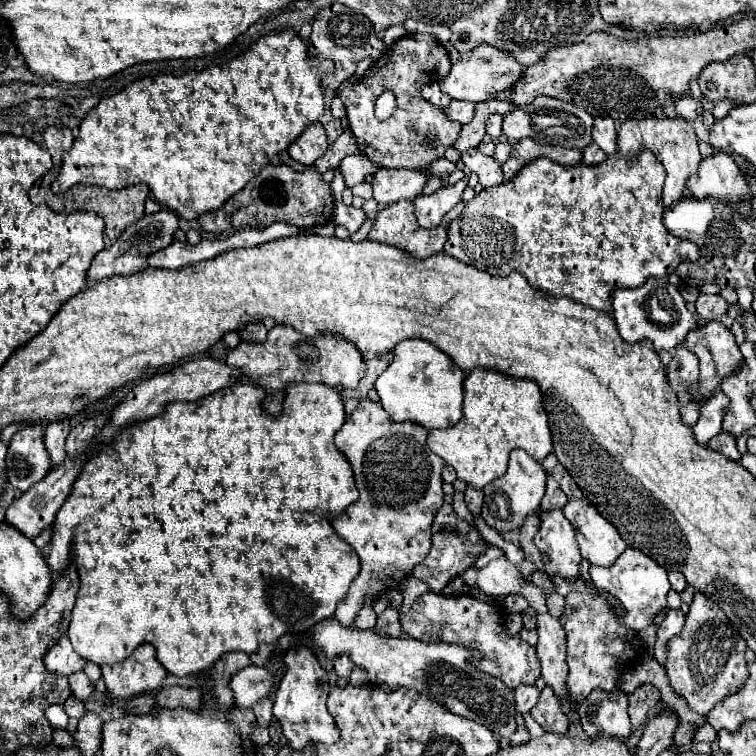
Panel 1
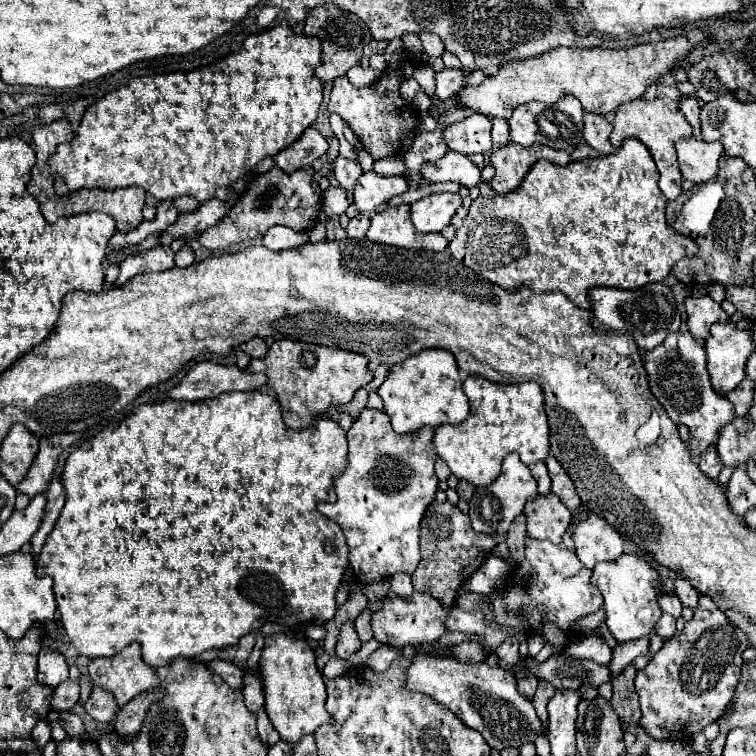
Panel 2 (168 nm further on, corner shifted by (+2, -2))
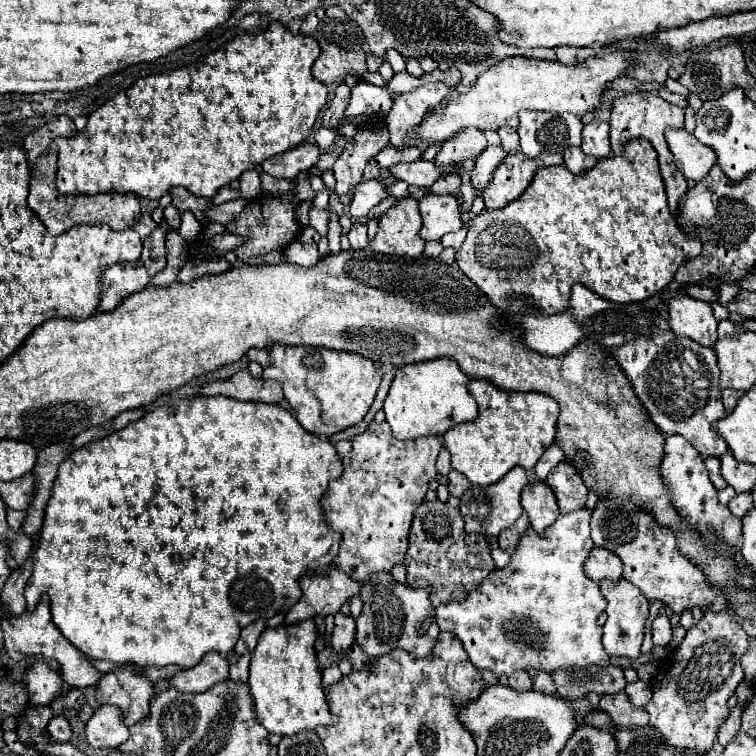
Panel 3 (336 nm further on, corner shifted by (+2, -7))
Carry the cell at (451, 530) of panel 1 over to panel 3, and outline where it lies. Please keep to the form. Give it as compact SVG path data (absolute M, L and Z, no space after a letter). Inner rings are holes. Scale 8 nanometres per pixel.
M423 501L413 515L409 531L409 549L405 555L407 583L411 587L429 587L433 607L451 599L463 601L493 569L491 549L481 533L465 533L461 513L449 503Z

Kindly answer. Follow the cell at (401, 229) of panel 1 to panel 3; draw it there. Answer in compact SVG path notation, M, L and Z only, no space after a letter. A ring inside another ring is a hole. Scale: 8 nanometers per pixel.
M413 197L401 199L379 217L379 231L371 241L375 253L417 257L423 253L425 241L419 237L421 217Z

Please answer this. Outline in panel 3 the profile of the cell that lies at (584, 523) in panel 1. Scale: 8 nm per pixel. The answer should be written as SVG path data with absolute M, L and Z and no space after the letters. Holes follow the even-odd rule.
M595 547L589 555L589 559L585 561L585 573L595 583L599 583L603 579L619 581L621 571L623 571L621 559L615 553L611 553L607 549L601 549L601 547Z

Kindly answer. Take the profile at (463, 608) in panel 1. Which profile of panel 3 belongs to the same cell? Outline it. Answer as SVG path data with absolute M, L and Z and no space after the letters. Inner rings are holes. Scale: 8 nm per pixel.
M375 573L361 585L359 597L363 601L363 609L355 619L355 641L371 659L379 659L395 649L405 649L417 657L427 657L433 651L439 627L433 621L435 609L429 601L429 589L413 589L395 581L391 573Z

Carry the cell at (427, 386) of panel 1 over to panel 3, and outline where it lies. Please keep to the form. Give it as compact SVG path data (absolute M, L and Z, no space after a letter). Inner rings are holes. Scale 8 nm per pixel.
M431 359L425 363L399 367L383 405L393 435L397 439L443 435L447 429L459 423L473 421L477 417L477 403L467 391L467 385L469 377L451 359Z

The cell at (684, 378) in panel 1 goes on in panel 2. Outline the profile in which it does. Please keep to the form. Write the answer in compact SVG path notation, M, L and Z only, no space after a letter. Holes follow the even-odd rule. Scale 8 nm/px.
M673 332L665 338L665 344L661 344L659 348L643 352L643 362L649 374L651 392L661 402L661 406L667 410L669 418L675 424L685 424L689 428L691 432L689 450L693 456L699 456L709 444L717 442L719 428L735 418L733 404L711 388L710 376L705 368L707 356L703 342L695 340L689 334Z

